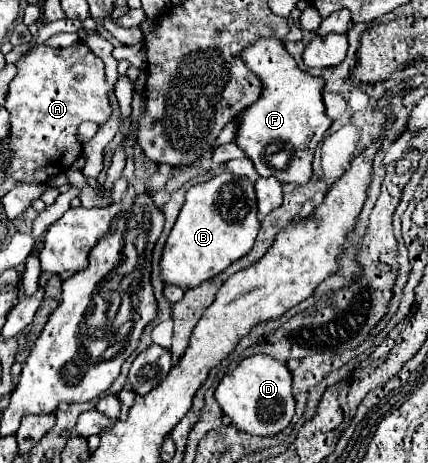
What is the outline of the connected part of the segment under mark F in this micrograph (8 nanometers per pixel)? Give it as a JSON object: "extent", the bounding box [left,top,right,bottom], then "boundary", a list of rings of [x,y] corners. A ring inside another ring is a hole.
{"extent":[235,37,331,185],"boundary":[[[259,37],[259,41],[243,49],[241,57],[243,63],[263,81],[263,93],[253,105],[239,113],[235,143],[255,163],[259,175],[273,175],[279,183],[305,185],[311,179],[313,151],[331,127],[321,95],[323,79],[301,71],[281,39]],[[273,157],[279,157],[279,161],[275,163]]]}

